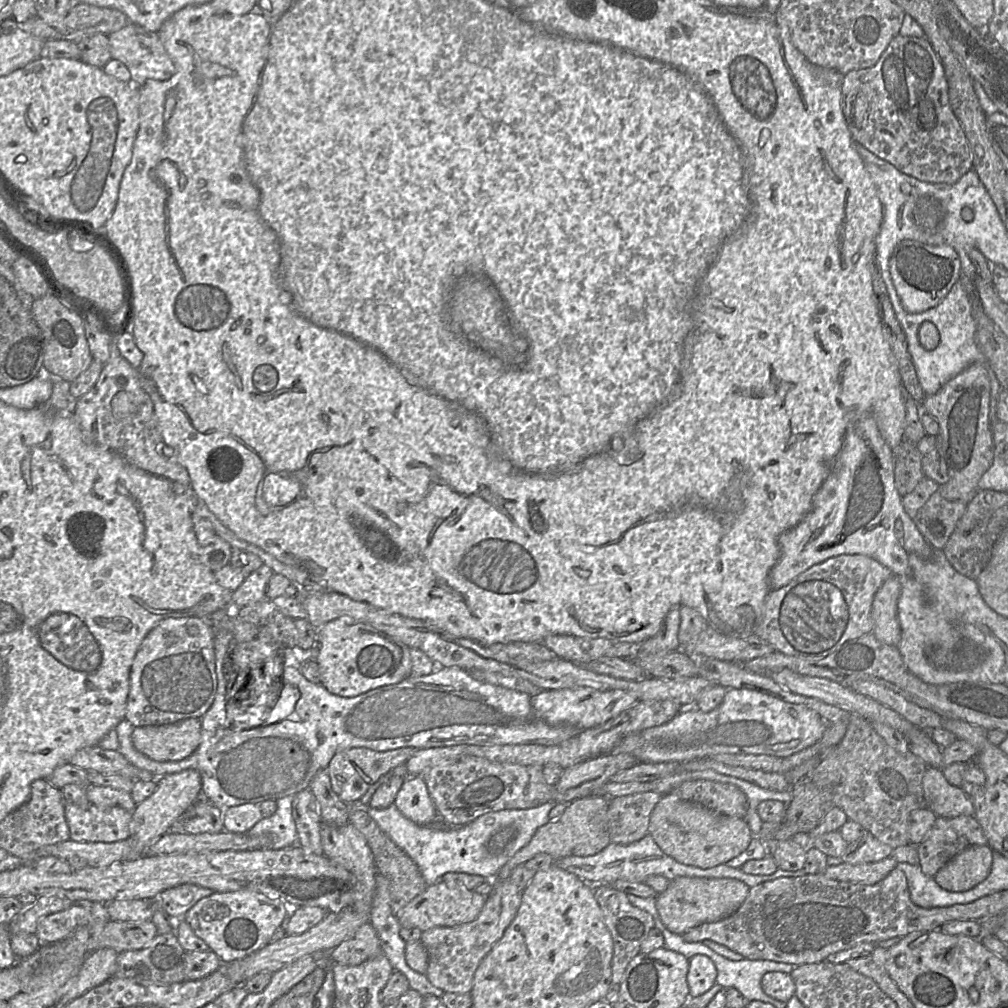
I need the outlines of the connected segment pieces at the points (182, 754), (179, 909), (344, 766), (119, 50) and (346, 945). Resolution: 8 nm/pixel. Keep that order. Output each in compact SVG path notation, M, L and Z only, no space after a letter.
M188 718L167 725L136 727L132 733L135 749L159 762L185 759L198 748L200 741L199 718Z
M181 884L161 892L156 901L168 917L178 921L199 900L213 893L213 890L195 884Z
M356 747L341 751L334 755L326 768L332 789L343 802L355 804L381 776L403 765L416 750L418 749L400 748L379 752L364 747Z
M130 23L120 30L108 35L110 54L128 68L131 74L130 83L142 86L146 80L165 81L175 73L175 65L165 50L157 33Z
M370 922L360 926L348 939L329 952L334 964L359 965L382 953L377 932Z

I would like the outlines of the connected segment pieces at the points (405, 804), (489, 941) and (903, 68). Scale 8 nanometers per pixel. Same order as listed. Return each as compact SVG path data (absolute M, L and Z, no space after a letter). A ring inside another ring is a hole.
M422 776L407 777L393 804L412 822L431 826L438 820L437 811Z
M510 879L496 882L486 904L473 921L453 927L434 927L422 932L420 941L428 953L425 975L432 985L450 993L471 992L475 971L515 918L523 891Z
M896 35L875 65L845 73L840 89L844 117L853 139L902 173L923 182L954 184L973 169L968 140L949 103L943 64L926 37ZM861 89L870 89L874 94L868 97L867 109L857 110L854 101Z

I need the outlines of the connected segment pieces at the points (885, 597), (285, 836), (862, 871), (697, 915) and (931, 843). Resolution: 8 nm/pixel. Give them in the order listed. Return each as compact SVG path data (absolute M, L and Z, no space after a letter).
M891 575L875 594L872 604L872 633L881 642L897 646L901 639L901 627L897 603L901 592L898 576Z
M293 795L277 800L277 809L269 817L262 818L247 834L253 836L271 836L269 849L284 849L298 843L298 834L292 815Z
M889 856L875 863L828 865L822 873L827 878L838 881L873 885L883 880L893 871L897 863L895 859Z
M677 877L670 880L668 888L657 894L656 909L663 924L672 933L683 935L693 927L704 923L713 923L729 917L743 904L748 896L750 887L736 879L729 878L696 878L696 877Z
M974 816L937 817L927 836L917 845L919 865L924 874L933 877L944 864L966 847L986 844L987 838Z

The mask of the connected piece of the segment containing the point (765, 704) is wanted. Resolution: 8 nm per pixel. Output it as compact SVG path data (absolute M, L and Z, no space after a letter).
M731 688L731 689L727 689L727 692L724 695L723 701L719 704L718 707L716 707L712 711L705 713L694 708L694 704L686 704L682 706L679 710L679 713L668 722L628 735L609 754L629 753L635 756L639 761L639 763L656 763L656 762L668 762L668 761L688 762L688 761L700 759L700 758L710 758L718 754L769 755L769 756L783 759L793 754L796 754L801 750L808 748L814 745L815 743L819 742L827 727L828 727L828 724L824 720L822 720L815 711L807 708L804 705L785 702L775 696L772 696L770 694L757 691L757 690Z

